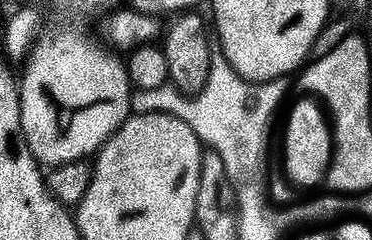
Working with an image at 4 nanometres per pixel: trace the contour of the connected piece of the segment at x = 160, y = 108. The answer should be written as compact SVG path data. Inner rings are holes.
M215 49L211 52L207 81L200 92L185 100L184 95L170 84L157 87L153 91L141 89L132 92L131 107L135 113L168 113L188 123L204 146L221 155L228 178L239 177L239 169L243 169L243 165L247 165L247 173L251 173L251 169L258 165L264 118L269 115L269 111L280 108L292 88L293 83L290 81L285 75L264 82L246 81L236 75L222 50Z

